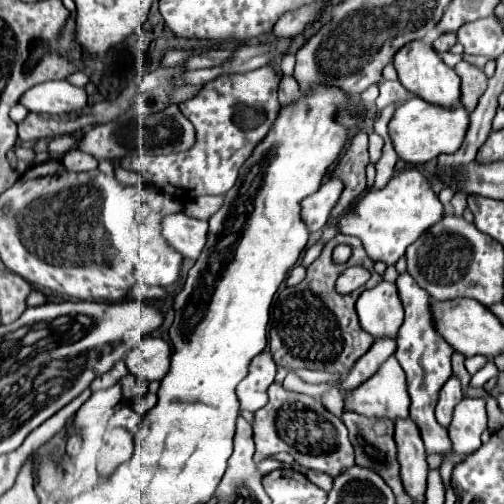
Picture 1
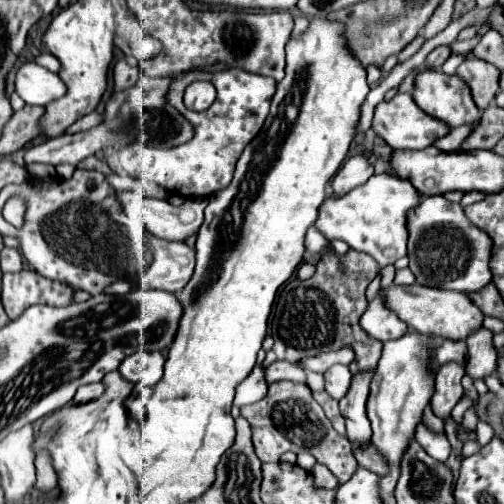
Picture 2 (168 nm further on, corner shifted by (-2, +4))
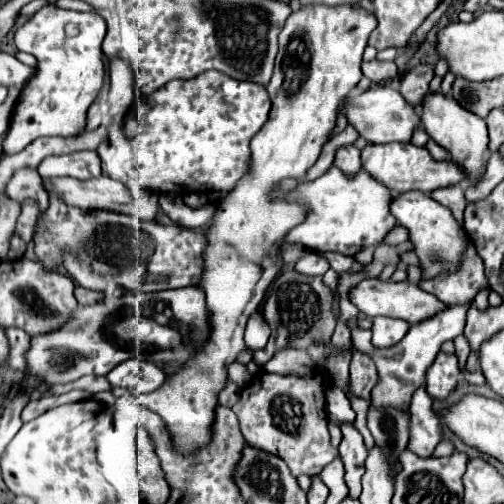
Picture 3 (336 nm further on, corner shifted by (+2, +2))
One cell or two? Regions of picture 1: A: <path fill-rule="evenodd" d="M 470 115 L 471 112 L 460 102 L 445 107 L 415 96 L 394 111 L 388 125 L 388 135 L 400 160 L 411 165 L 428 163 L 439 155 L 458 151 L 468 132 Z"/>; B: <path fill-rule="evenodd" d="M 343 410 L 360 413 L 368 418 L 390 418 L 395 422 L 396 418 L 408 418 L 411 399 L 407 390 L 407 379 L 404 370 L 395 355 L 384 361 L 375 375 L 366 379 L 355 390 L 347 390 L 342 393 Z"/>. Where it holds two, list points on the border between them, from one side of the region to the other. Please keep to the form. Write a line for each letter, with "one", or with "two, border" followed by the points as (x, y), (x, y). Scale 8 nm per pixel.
A: one
B: one

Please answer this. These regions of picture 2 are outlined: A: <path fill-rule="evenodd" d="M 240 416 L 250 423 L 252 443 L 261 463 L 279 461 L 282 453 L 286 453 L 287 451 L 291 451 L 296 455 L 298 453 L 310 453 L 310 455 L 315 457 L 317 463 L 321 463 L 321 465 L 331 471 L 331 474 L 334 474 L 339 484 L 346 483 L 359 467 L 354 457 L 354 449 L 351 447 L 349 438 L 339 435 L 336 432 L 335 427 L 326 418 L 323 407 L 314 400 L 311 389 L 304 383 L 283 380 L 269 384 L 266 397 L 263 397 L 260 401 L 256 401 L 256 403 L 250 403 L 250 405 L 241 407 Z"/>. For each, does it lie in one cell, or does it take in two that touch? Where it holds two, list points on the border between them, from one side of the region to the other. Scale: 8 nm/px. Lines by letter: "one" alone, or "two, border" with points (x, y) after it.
A: one

